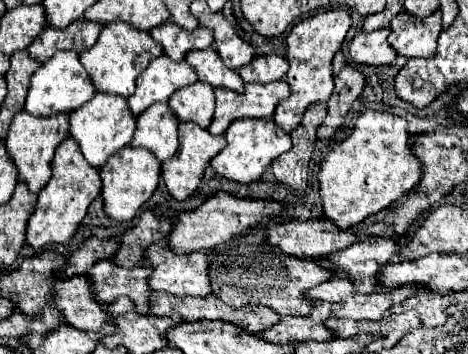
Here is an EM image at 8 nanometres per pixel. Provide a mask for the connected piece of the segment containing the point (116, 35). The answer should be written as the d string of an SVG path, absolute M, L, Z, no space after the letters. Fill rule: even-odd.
M116 20L116 22L104 24L96 44L80 54L80 62L90 72L90 78L98 92L110 92L110 94L118 94L122 98L130 98L134 94L134 88L136 88L134 82L136 82L138 74L150 64L152 58L158 58L160 54L164 54L162 44L152 40L152 36L148 32L130 28L130 24Z

